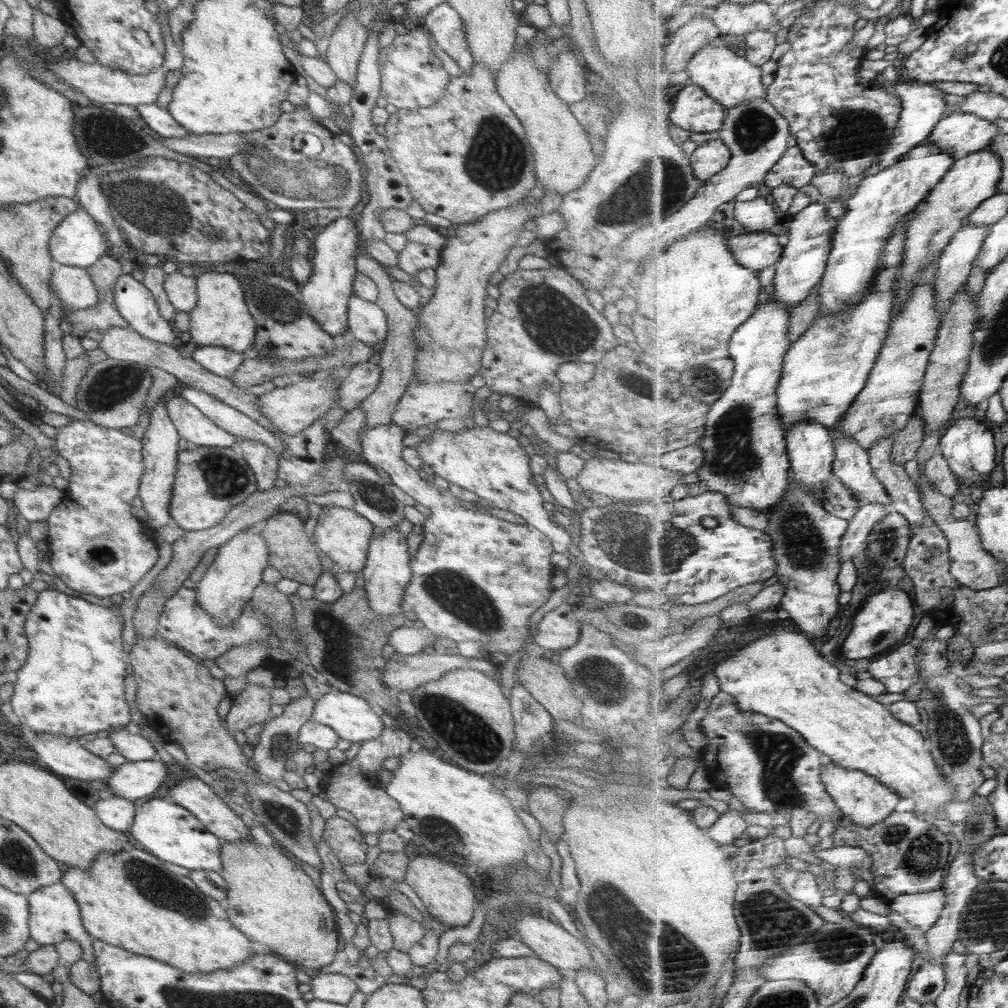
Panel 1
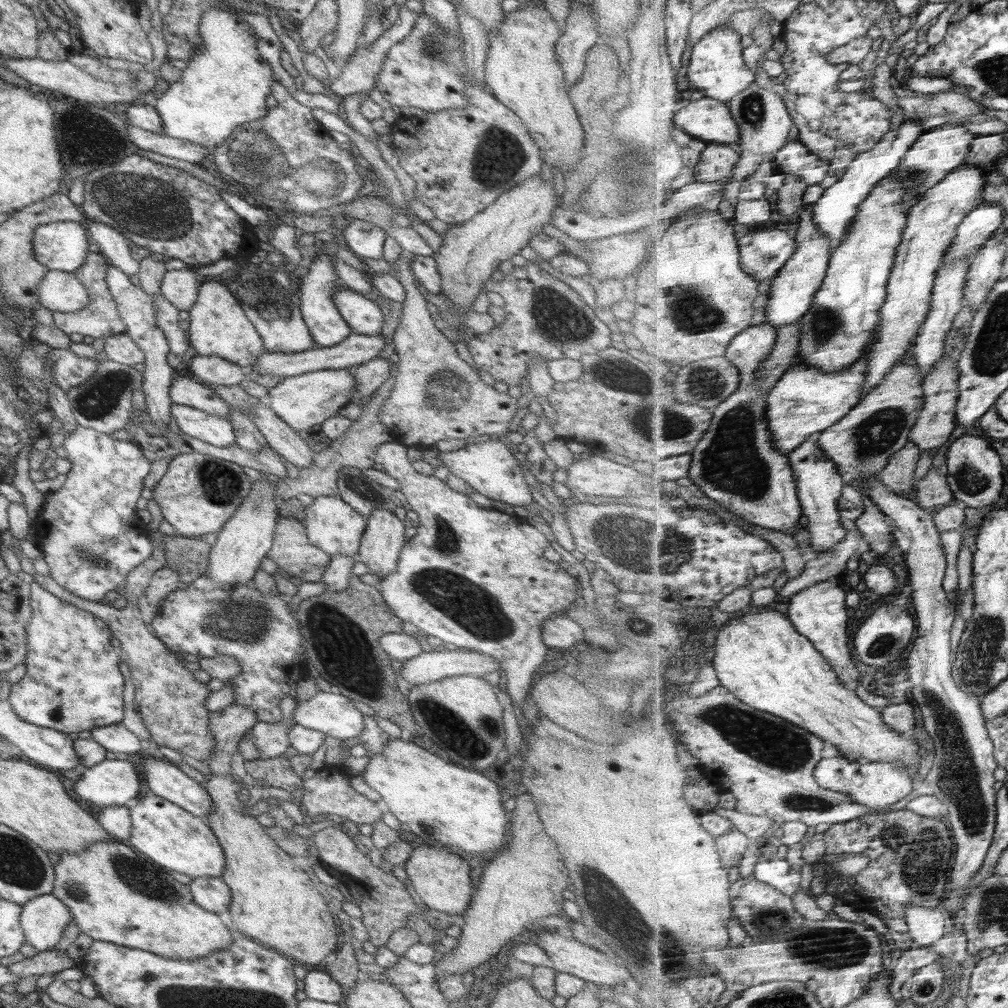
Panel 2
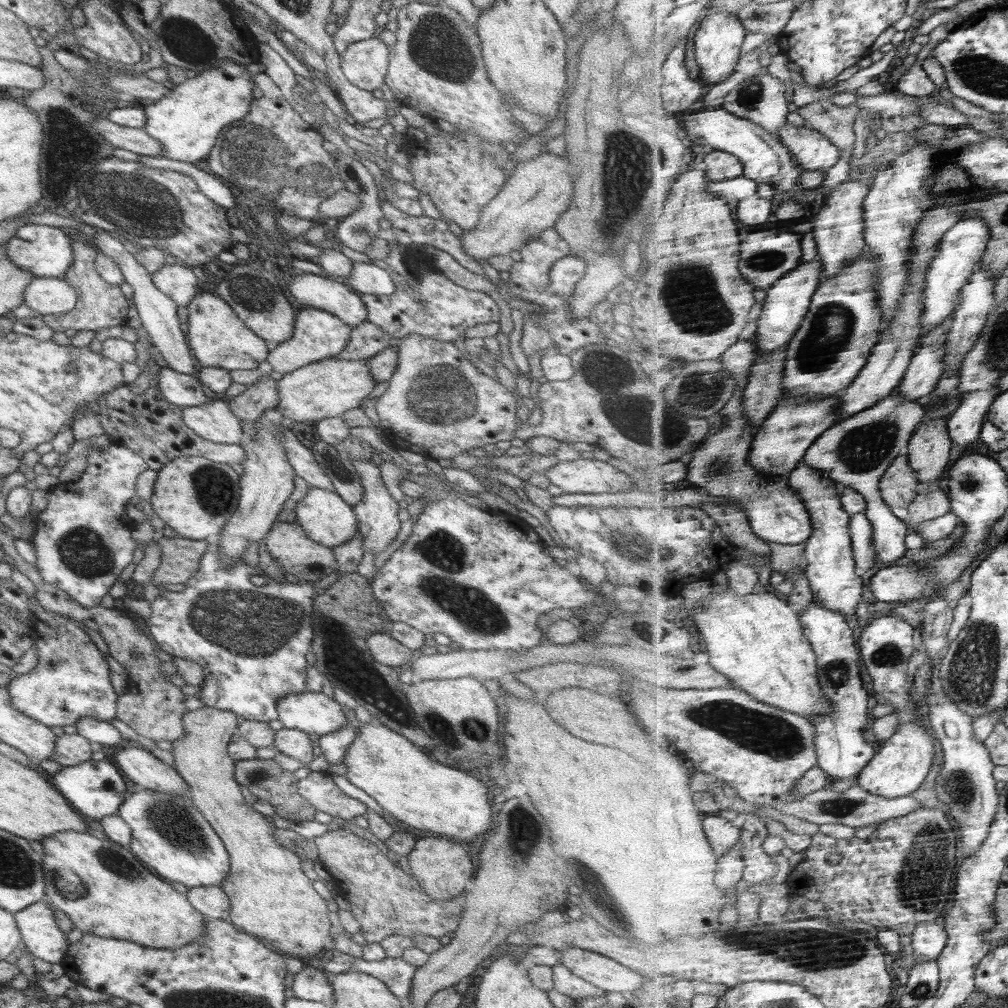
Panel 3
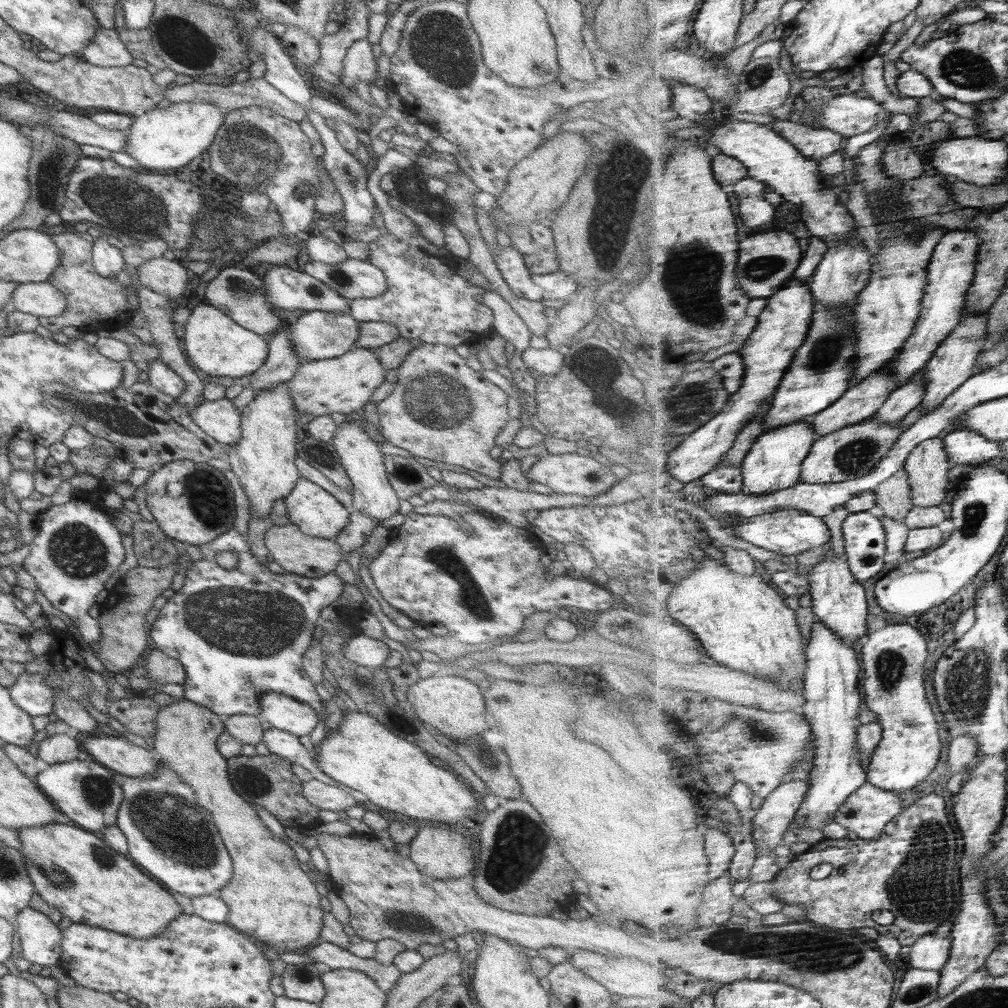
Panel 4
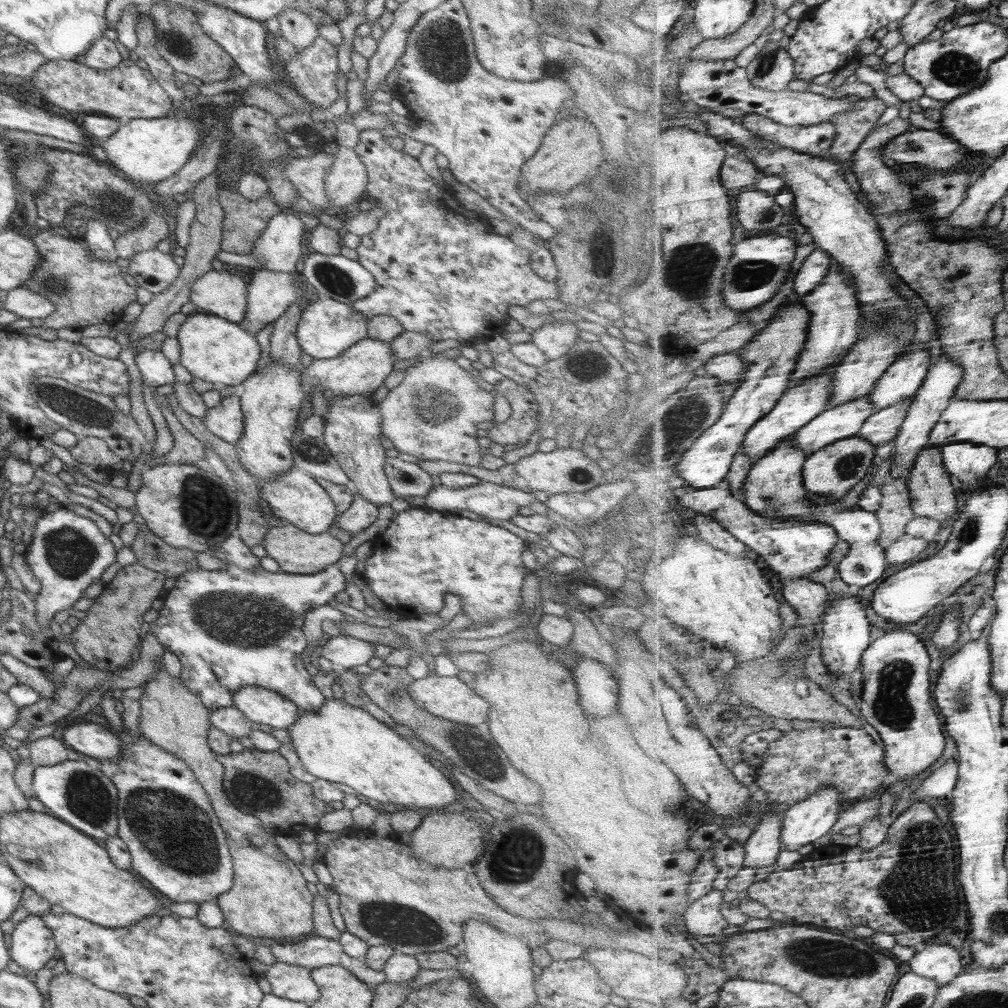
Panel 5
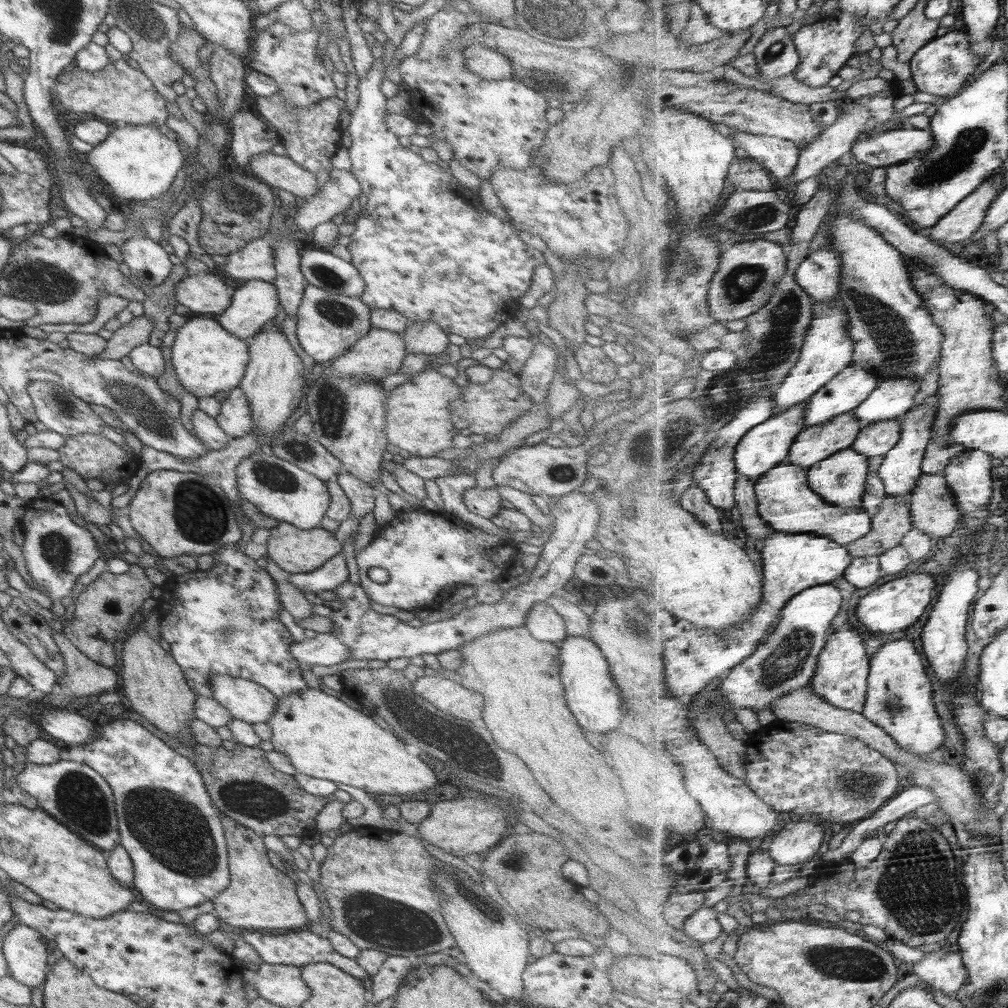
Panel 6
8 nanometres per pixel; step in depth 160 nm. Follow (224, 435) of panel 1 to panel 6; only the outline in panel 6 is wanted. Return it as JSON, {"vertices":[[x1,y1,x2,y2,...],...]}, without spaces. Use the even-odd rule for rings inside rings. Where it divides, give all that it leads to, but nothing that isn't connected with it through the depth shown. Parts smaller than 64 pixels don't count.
{"vertices":[[238,386,228,391,227,398,220,402,219,412,214,419,228,438,245,436,252,430,249,405]]}

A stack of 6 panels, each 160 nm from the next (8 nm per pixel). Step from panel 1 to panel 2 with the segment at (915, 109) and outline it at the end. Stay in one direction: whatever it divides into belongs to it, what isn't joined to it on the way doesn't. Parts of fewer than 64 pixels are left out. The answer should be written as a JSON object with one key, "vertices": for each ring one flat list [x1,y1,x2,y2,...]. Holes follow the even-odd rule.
{"vertices":[[906,120,899,130,892,130,884,136,884,140,873,150,857,155,857,158,847,168,845,174,830,187,824,189,818,201,810,206,813,212,813,222,819,226,819,230,832,240,834,250,843,242,853,220,859,214,860,204,871,195,873,187,880,180,887,178,896,170,907,157,907,153,919,137,924,134,919,120]]}

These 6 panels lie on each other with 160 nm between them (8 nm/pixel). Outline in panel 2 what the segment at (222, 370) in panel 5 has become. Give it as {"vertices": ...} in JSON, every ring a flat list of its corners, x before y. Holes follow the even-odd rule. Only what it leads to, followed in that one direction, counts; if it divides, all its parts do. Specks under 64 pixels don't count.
{"vertices":[[200,279,195,302,187,310,187,314,189,314,189,327,186,331,188,346,191,346,199,356,223,357,242,368,253,364,255,359,264,352,262,340,255,327,247,320,232,292,229,292,229,289,219,281]]}

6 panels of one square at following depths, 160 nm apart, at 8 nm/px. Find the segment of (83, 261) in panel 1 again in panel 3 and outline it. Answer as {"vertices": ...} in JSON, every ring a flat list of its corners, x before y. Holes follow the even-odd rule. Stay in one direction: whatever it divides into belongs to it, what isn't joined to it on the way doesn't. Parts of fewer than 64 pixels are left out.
{"vertices":[[29,224,16,228,16,234,4,245,4,253,14,265,30,272,34,278,57,278,72,263,71,242,73,241,65,236,60,228]]}

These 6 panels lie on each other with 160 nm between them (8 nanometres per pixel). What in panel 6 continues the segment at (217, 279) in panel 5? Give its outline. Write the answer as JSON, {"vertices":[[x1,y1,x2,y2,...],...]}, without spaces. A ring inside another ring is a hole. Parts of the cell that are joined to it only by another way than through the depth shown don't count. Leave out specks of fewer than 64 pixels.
{"vertices":[[205,272,182,277,176,283,174,295,177,304,191,312,213,317,229,306,233,291,219,275]]}

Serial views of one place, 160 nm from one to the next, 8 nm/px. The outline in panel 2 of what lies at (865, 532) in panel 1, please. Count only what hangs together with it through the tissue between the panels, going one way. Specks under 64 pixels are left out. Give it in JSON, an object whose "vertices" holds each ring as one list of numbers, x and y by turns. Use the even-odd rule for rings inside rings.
{"vertices":[[861,529,847,531,843,540,831,550,811,557,803,574,793,580,787,580,777,593,777,597,788,600,813,585,829,581,829,579,837,579,847,569,847,562,866,545,866,538]]}

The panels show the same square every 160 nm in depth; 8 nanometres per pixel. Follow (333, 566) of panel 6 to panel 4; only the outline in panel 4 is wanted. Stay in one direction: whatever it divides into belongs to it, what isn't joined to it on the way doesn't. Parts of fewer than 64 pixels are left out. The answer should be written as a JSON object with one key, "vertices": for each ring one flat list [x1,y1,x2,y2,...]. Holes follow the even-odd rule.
{"vertices":[[235,528,200,544,198,549,203,558,190,563,185,572,183,586,171,598,166,599,167,602,157,612,157,618,148,626,149,638,155,649,177,660,185,671,184,681,180,685,183,687,182,698,207,708,219,718,234,715,257,717,257,699,268,692,277,693,307,704,315,712,318,722,323,718,326,726,323,739,326,739,339,729,343,712,330,702,321,702,313,683,303,672,301,657,312,642,321,609,339,598,345,583,334,573,317,576,317,579,305,579,305,576,290,573,273,574,250,555,246,540],[223,550,229,550,237,556,237,564,233,570,219,568,215,563,215,554]]}

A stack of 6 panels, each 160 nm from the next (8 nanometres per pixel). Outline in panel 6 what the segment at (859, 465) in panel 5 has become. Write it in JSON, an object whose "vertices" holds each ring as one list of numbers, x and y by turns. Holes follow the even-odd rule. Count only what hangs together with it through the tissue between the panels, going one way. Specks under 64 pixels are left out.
{"vertices":[[853,447,846,448,807,469,809,488,812,488,823,500,843,508,857,505,863,507,866,484,870,476,869,458,865,453]]}

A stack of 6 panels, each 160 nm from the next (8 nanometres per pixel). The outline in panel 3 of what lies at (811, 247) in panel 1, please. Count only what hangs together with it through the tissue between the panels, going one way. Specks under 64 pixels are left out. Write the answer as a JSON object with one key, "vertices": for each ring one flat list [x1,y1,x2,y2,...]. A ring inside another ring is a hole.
{"vertices":[[820,258,812,261,803,260,797,268,788,272,766,290,767,296,762,303,763,309,757,320,755,333,755,344,760,348,760,356,785,345,788,346,810,311,813,297,822,283,822,274,824,274,824,264]]}

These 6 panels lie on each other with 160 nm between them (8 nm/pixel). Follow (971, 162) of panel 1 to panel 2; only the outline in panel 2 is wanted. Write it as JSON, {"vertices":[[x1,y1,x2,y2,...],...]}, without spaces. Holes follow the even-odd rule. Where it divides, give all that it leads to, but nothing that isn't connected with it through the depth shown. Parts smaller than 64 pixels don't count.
{"vertices":[[963,164,922,194,922,199,908,213,908,224,904,229,902,243,896,254,896,264,888,280,888,295,880,310,878,341,869,349,867,358,868,382,862,398,868,395,884,378,897,368,903,357,911,352,917,342,921,325,932,307,936,274,944,264,945,255,957,237,959,225,984,202,984,190,988,176,986,172]]}

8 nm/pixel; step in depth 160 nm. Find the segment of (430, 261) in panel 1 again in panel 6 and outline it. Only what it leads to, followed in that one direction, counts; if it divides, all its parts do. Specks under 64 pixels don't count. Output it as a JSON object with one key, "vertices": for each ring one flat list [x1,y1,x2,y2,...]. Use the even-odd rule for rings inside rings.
{"vertices":[[436,368,411,375,398,387,387,391,384,402,383,434,386,441,413,456,431,457,451,448,453,418,450,404,461,396,461,387,439,374]]}

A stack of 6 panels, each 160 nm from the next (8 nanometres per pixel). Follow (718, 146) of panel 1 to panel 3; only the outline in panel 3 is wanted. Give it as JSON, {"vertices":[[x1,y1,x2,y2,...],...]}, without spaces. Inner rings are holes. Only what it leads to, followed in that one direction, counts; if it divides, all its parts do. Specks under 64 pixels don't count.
{"vertices":[[709,149,703,160,707,166,706,175,711,181,723,182,744,176,744,165,733,154]]}

